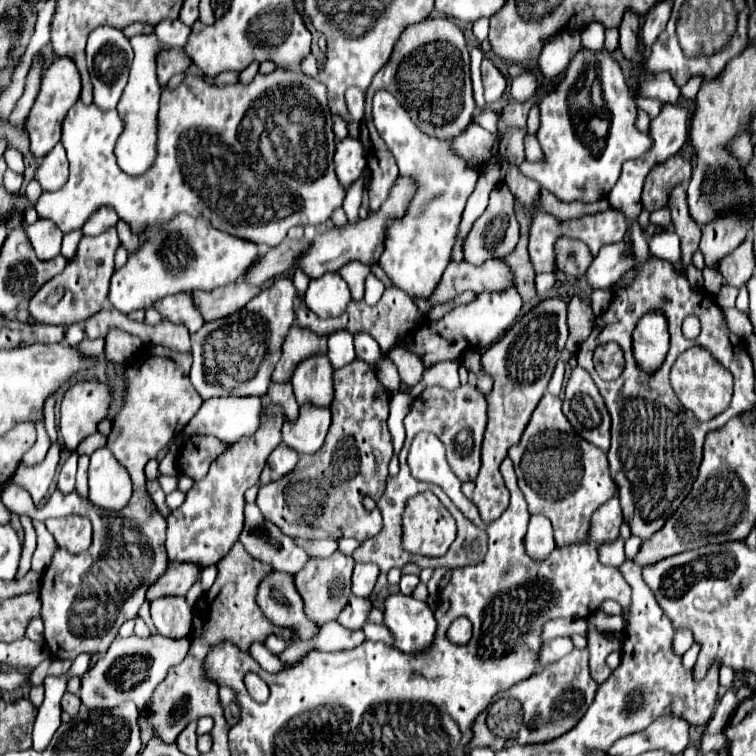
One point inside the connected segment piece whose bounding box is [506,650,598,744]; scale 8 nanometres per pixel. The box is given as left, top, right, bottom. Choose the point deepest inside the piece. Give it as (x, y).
(547, 715)

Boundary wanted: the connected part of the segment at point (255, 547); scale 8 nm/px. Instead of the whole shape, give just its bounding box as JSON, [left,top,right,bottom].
[240,504,308,574]

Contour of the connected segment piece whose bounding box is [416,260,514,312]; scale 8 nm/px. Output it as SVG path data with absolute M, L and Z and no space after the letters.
M488 260L488 262L484 262L484 266L472 266L468 262L462 262L462 264L450 262L440 286L436 288L436 294L432 296L432 302L428 302L428 306L416 302L416 306L420 306L420 310L428 312L432 306L448 302L450 298L454 298L466 290L472 290L476 294L484 292L484 290L504 292L514 286L512 280L514 280L514 274L504 260Z

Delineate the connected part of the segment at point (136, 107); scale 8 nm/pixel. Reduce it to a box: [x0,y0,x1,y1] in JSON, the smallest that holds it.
[116,34,168,176]

